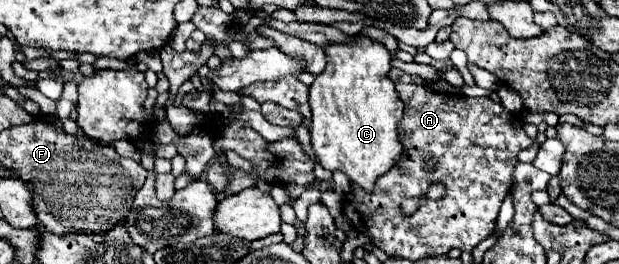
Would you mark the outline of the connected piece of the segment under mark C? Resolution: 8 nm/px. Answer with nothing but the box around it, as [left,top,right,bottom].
[309,33,403,191]

